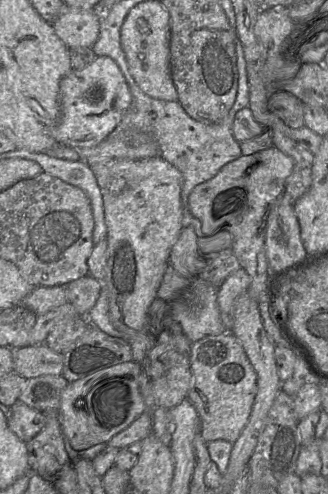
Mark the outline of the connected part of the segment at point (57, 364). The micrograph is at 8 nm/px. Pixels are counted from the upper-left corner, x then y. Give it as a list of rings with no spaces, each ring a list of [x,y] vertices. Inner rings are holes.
[[[45,343],[12,349],[14,372],[31,379],[43,375],[61,375],[63,355],[51,350]]]

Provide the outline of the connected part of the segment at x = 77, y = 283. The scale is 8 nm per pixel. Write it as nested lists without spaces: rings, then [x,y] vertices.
[[[89,273],[65,285],[67,301],[69,301],[79,316],[87,314],[95,305],[100,294],[102,282]]]

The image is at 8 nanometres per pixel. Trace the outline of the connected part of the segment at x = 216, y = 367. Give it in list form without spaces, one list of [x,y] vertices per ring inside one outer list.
[[[232,333],[206,336],[191,344],[192,387],[188,400],[200,420],[200,435],[206,443],[224,440],[232,445],[248,422],[257,393],[257,376],[241,343]]]

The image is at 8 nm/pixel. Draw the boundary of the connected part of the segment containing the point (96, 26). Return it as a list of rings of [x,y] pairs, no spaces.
[[[67,6],[51,24],[68,49],[91,48],[100,33],[100,15],[96,9]]]

